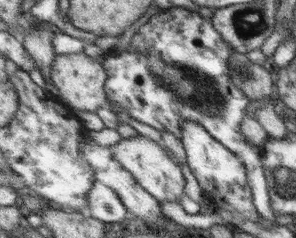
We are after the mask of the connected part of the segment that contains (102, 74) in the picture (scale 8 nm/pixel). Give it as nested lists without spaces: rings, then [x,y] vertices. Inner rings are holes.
[[[86,53],[58,54],[52,62],[50,77],[60,91],[60,97],[70,108],[80,111],[96,112],[107,107],[107,90],[105,89],[109,73],[103,62],[95,61]]]

